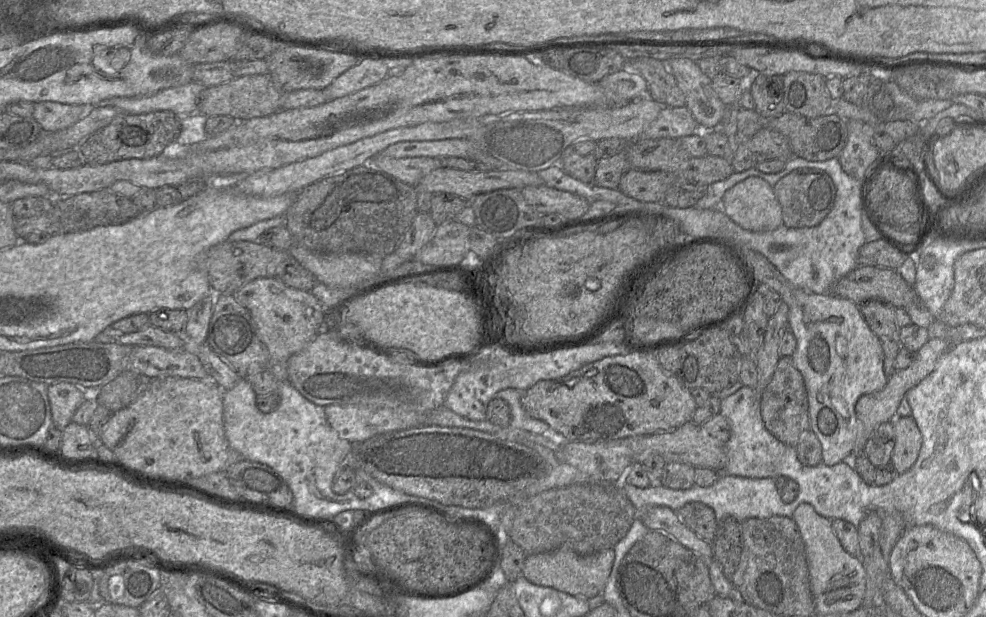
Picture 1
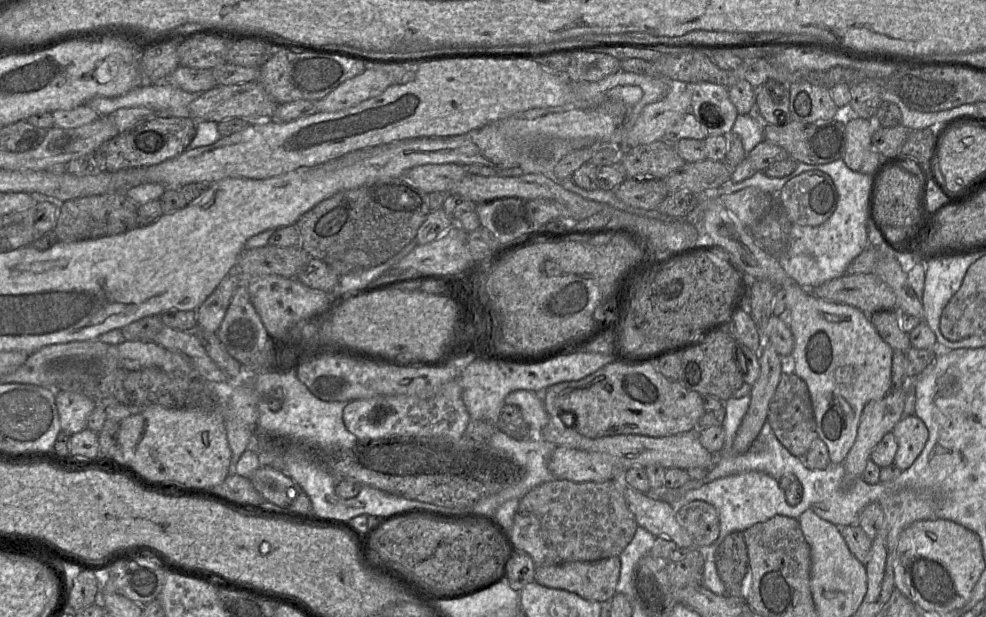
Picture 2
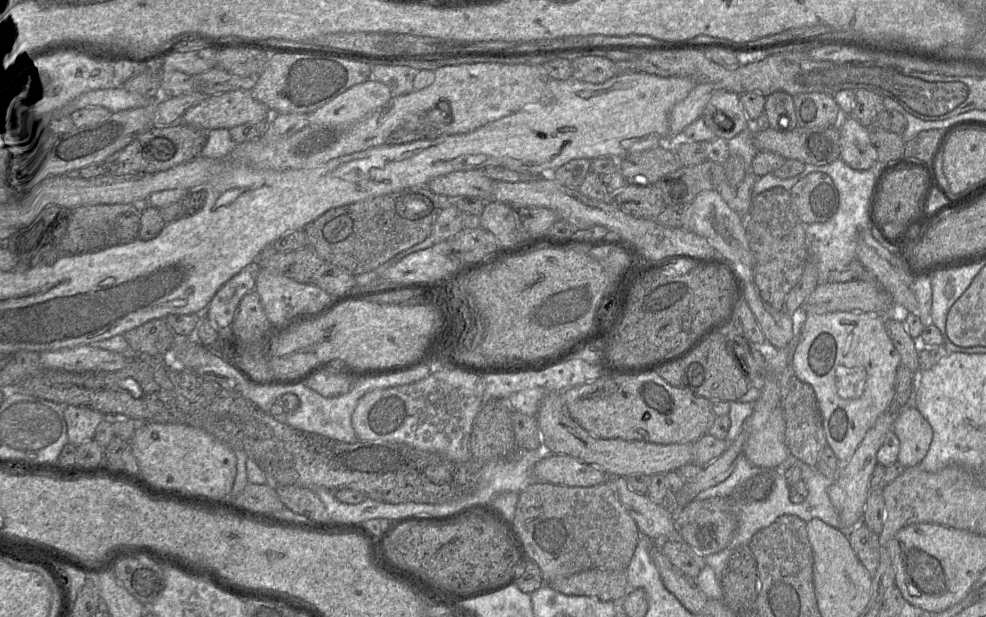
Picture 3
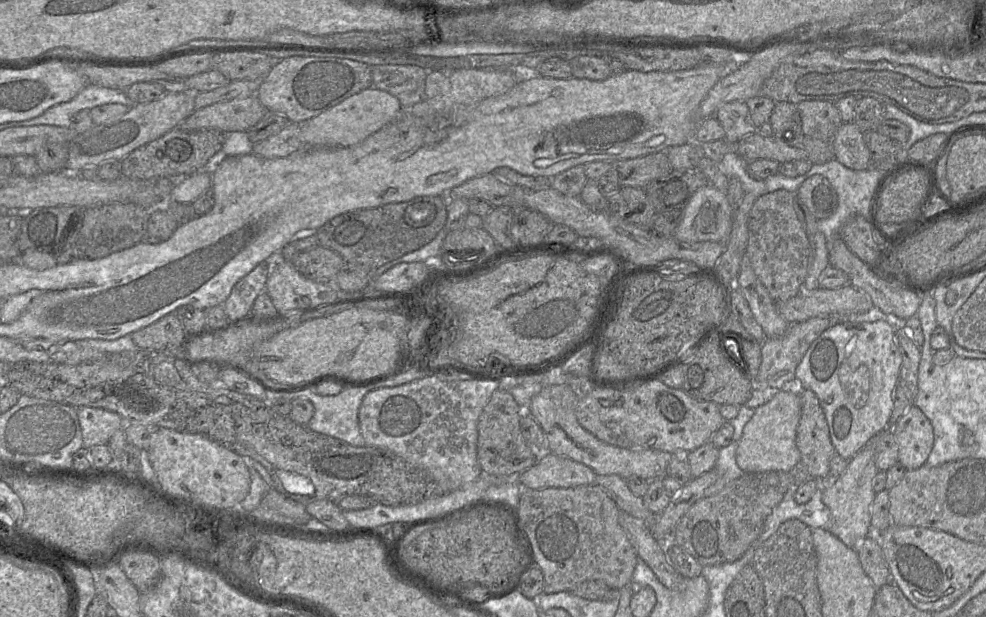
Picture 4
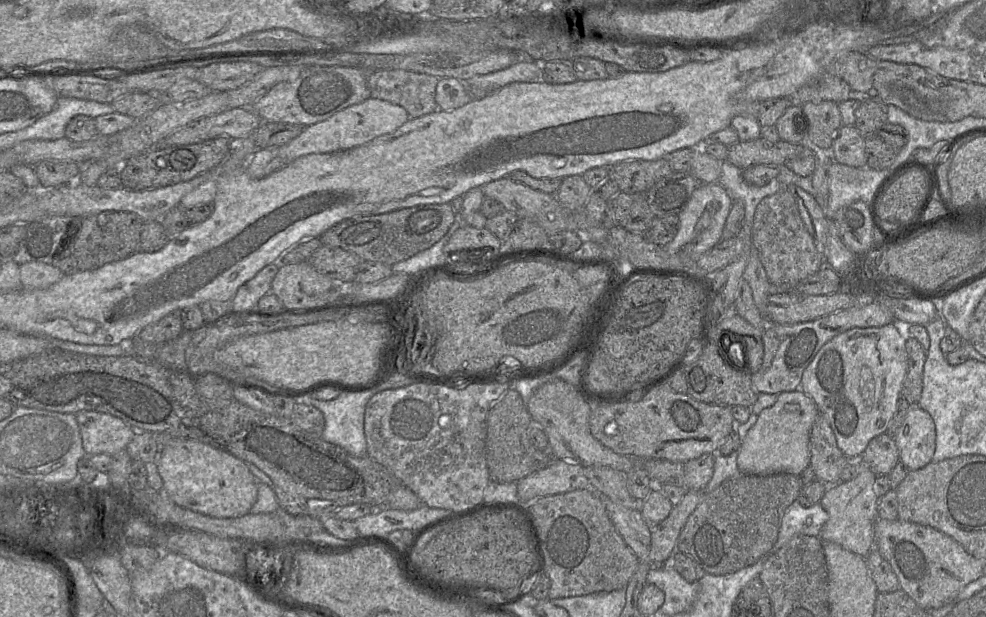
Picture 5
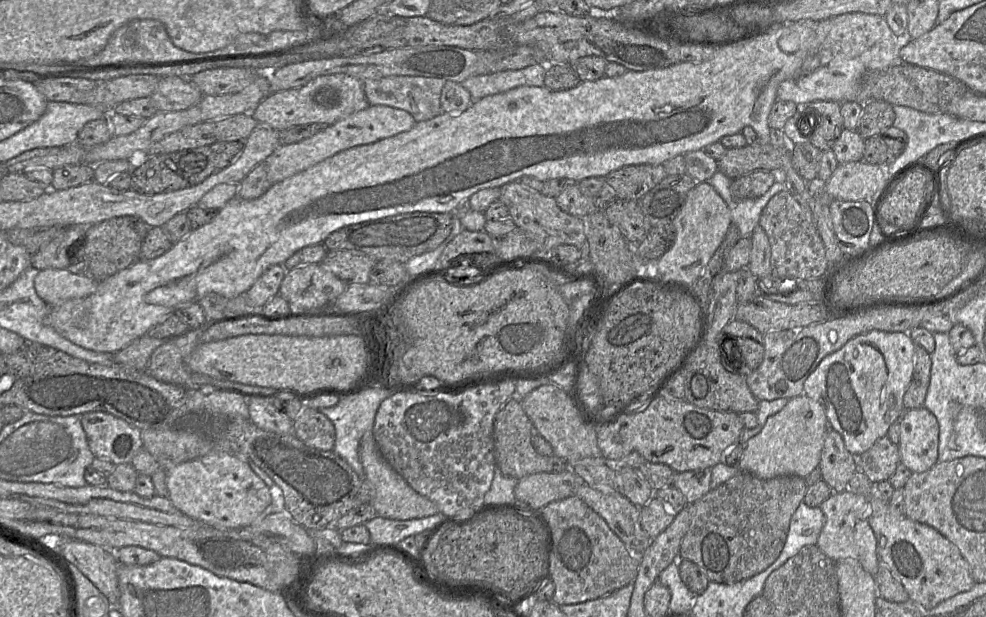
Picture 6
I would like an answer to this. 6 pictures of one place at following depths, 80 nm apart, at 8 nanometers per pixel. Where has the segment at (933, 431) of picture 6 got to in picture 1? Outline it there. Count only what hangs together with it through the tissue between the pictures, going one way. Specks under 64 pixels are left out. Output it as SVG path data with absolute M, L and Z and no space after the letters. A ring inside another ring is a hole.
M912 416L894 419L895 446L891 464L898 475L907 472L914 465L919 455L923 438L921 431Z

